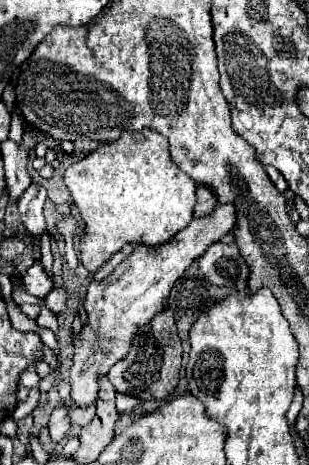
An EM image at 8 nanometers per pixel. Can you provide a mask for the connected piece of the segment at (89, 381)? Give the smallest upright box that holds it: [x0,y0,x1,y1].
[49,206,235,442]

